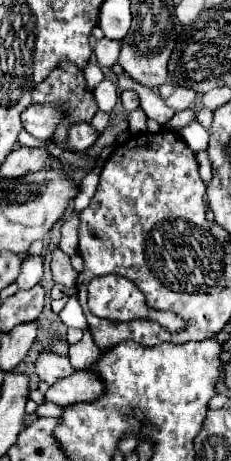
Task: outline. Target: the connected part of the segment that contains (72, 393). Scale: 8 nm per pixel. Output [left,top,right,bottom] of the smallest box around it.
[46,370,104,406]

